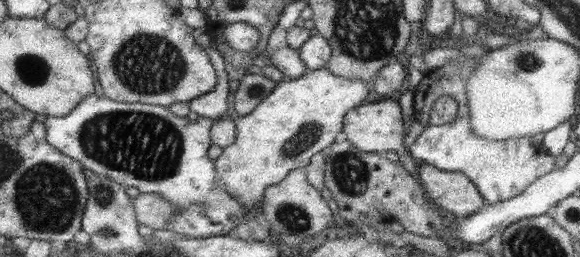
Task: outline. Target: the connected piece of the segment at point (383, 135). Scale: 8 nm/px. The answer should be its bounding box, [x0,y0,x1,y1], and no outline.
[341,100,424,188]

